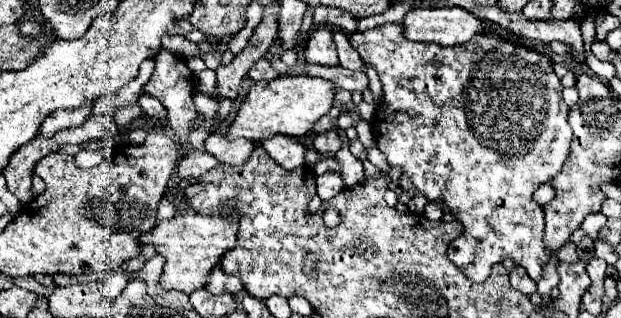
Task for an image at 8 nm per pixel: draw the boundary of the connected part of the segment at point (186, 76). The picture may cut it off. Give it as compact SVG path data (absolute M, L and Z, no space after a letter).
M160 50L162 54L156 56L156 68L154 68L154 74L152 78L148 80L148 84L144 86L144 92L158 98L166 110L168 110L168 126L172 130L172 134L178 138L178 142L182 146L188 144L188 134L194 130L194 120L196 120L196 108L194 108L194 102L192 102L192 94L194 94L194 74L190 72L190 68L186 66L184 58L168 52L168 50Z

